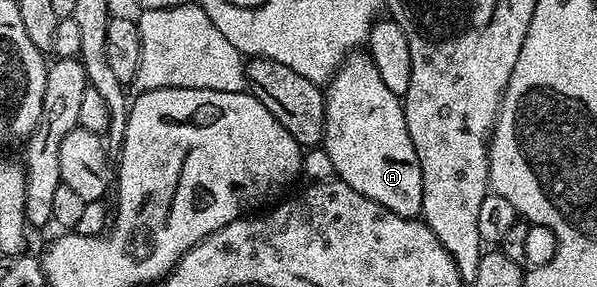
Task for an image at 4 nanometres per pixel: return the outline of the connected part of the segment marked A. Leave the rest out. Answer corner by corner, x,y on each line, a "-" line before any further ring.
352,52
335,70
325,89
323,106
325,127
321,149
327,152
327,157
335,168
334,176
353,187
353,191
357,191
361,196
381,203
383,209
402,217
418,218
423,211
421,163
417,159
417,151
413,151
409,127
405,127
403,102
397,95
393,95
393,91
389,91
389,87
385,87
381,74
366,52

